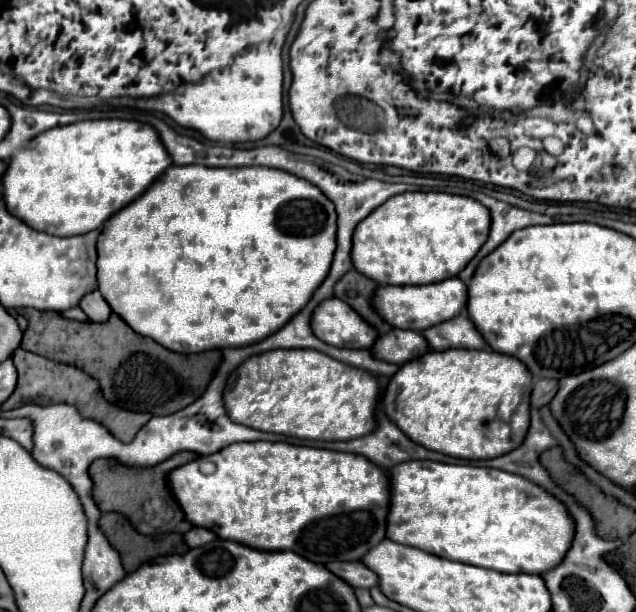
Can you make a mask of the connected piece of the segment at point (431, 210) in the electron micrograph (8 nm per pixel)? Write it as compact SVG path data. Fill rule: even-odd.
M405 192L405 194L397 194L393 198L389 198L385 204L381 204L377 210L373 210L355 230L353 234L353 266L355 270L359 270L361 274L373 278L379 284L433 284L433 282L441 282L445 278L457 276L479 252L479 248L483 246L483 242L487 240L487 230L491 230L491 212L487 210L487 206L483 206L481 202L475 202L473 198L467 196L453 196L453 194L445 194L445 192Z

